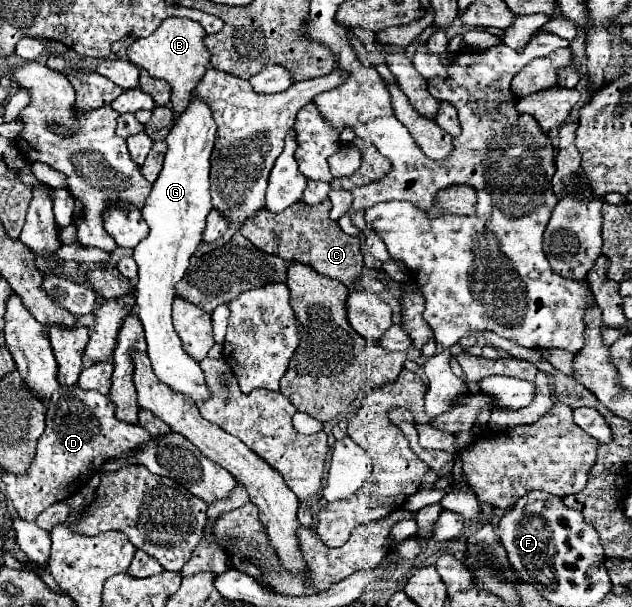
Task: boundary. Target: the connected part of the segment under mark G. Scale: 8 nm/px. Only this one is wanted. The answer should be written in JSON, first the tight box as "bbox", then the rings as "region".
{"bbox":[133,99,215,403],"region":[[[191,99],[189,107],[185,113],[181,113],[175,119],[175,125],[171,129],[171,133],[167,135],[167,155],[165,155],[165,163],[163,169],[157,177],[157,181],[153,183],[153,189],[145,201],[145,207],[141,209],[143,219],[149,225],[149,235],[133,249],[133,259],[137,263],[137,285],[135,285],[135,297],[137,297],[137,315],[141,319],[141,323],[145,325],[145,337],[147,337],[147,355],[151,359],[153,371],[155,375],[167,383],[169,387],[173,387],[173,391],[183,393],[191,403],[199,403],[201,399],[209,399],[209,391],[205,385],[205,377],[203,371],[199,367],[197,361],[193,361],[181,347],[181,339],[173,329],[171,323],[171,303],[175,297],[175,285],[181,281],[181,277],[185,275],[187,267],[189,267],[189,259],[195,253],[197,245],[203,239],[203,231],[205,231],[205,219],[209,215],[209,211],[213,209],[211,205],[211,195],[209,195],[209,157],[213,151],[213,143],[215,143],[215,121],[211,117],[209,107],[205,105],[205,101],[199,99]]]}

